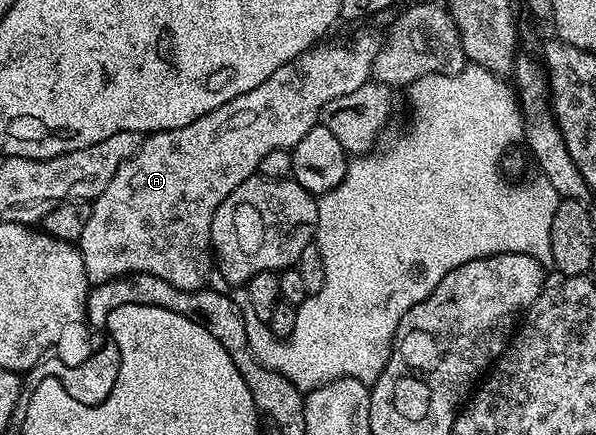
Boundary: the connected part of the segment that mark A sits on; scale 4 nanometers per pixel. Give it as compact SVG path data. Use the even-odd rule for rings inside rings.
M359 35L348 43L316 45L301 53L292 63L281 65L281 69L277 69L269 81L261 81L257 89L249 89L249 93L233 97L233 101L193 121L193 125L148 134L142 140L139 152L113 173L113 181L109 181L107 188L91 203L89 222L77 244L88 284L108 283L123 275L149 273L153 277L161 277L161 281L169 281L169 285L177 285L177 289L204 290L211 271L213 275L211 226L217 205L221 205L237 185L258 172L265 153L295 147L297 141L301 141L301 137L320 122L329 101L345 93L353 93L353 89L361 89L361 85L371 79L380 42L380 36Z

